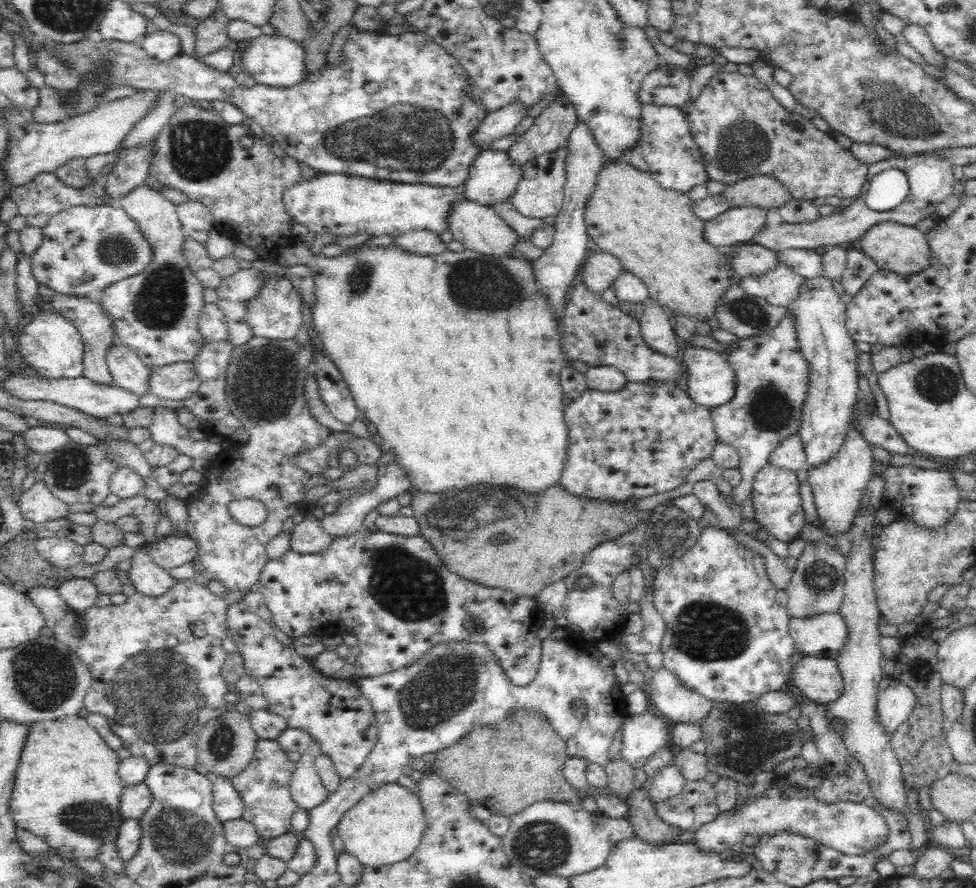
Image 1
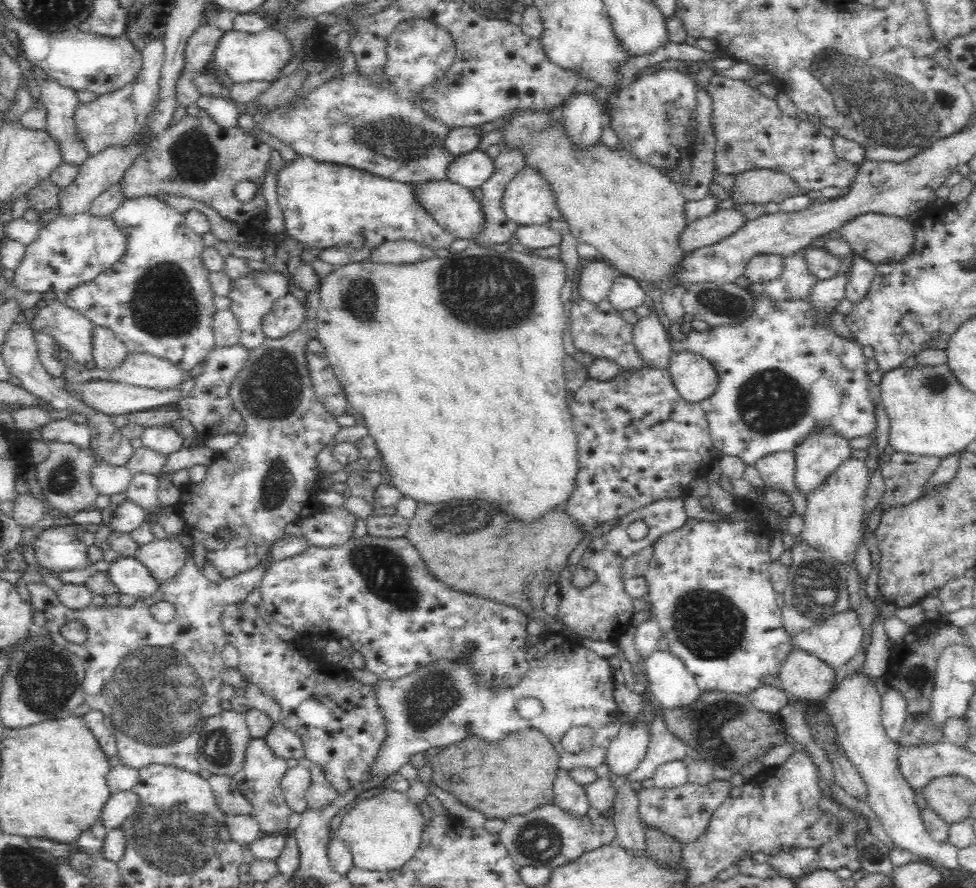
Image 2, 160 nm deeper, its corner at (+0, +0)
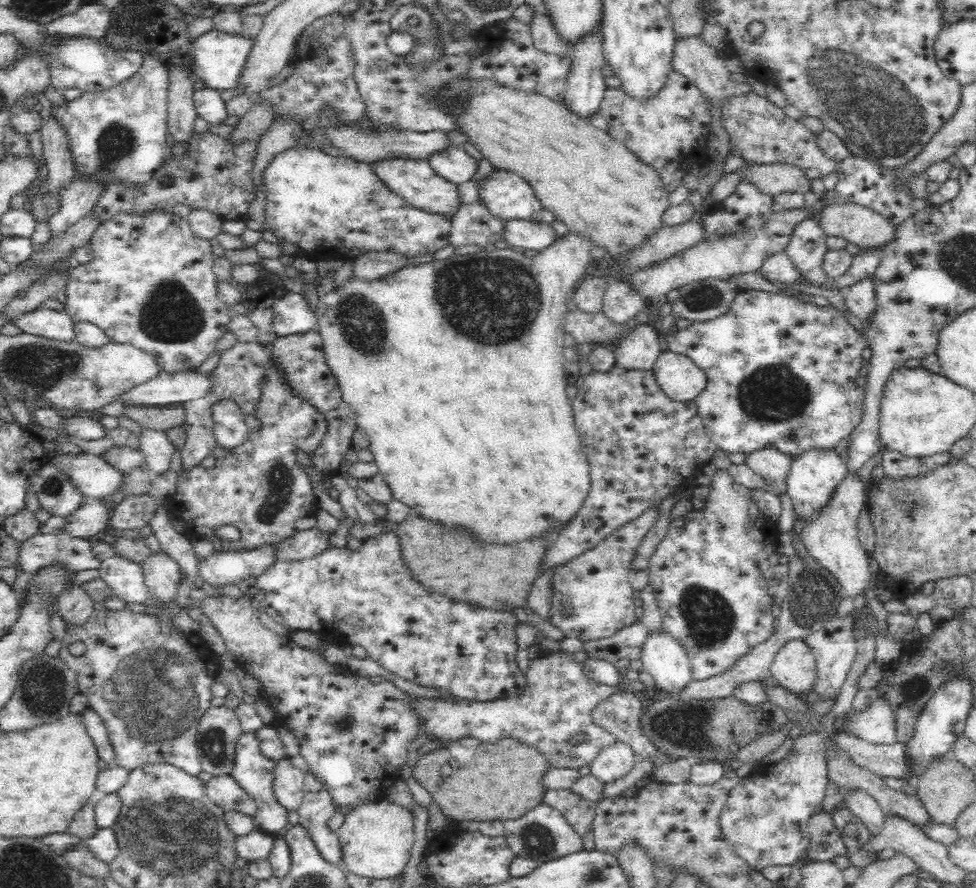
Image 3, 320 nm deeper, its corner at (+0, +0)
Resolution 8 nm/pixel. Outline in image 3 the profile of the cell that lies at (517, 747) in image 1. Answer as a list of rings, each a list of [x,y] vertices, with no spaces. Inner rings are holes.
[[[512,737],[495,742],[482,742],[472,760],[463,767],[454,765],[450,776],[442,776],[434,751],[420,757],[412,776],[438,804],[442,813],[463,824],[469,821],[518,819],[543,803],[546,790],[545,774],[550,768],[546,755],[537,747],[526,745]]]

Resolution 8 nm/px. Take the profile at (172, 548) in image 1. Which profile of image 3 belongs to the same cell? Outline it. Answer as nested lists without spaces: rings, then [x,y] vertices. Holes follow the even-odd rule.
[[[155,551],[148,553],[140,565],[150,598],[158,598],[165,602],[174,598],[181,575],[179,564],[174,558],[166,551]]]

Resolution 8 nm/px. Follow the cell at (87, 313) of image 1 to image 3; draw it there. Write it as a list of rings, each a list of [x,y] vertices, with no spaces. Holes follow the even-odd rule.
[[[36,308],[12,321],[22,332],[62,342],[76,341],[77,323],[62,310]]]

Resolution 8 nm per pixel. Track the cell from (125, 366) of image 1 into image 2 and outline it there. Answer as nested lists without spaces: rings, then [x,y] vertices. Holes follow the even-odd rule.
[[[96,326],[93,338],[93,354],[97,368],[106,373],[120,371],[130,357],[123,342],[110,330],[100,326]]]

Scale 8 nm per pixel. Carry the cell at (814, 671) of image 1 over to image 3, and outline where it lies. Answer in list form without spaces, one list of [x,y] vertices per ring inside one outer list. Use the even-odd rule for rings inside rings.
[[[803,640],[784,644],[769,669],[778,686],[801,697],[809,694],[818,682],[815,656]]]

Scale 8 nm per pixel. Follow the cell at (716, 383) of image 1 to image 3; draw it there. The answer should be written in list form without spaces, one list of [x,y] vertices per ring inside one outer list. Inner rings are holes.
[[[664,351],[653,371],[664,393],[674,401],[694,401],[708,385],[706,371],[682,354]]]

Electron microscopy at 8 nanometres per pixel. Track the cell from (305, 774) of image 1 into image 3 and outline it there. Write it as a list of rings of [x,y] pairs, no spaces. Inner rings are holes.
[[[289,758],[278,760],[273,782],[278,803],[288,811],[298,811],[302,803],[304,781],[304,772],[292,765]]]

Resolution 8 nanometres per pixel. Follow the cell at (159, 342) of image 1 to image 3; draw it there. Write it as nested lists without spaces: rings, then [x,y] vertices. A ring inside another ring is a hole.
[[[158,207],[151,211],[120,211],[111,215],[94,231],[90,238],[89,246],[93,251],[94,258],[86,264],[78,264],[74,269],[67,273],[67,279],[61,294],[65,311],[76,323],[92,323],[109,335],[109,338],[117,344],[131,345],[139,350],[146,351],[151,354],[158,362],[163,371],[168,373],[182,373],[197,370],[202,363],[210,357],[217,346],[218,340],[226,337],[228,334],[228,322],[230,322],[231,312],[228,305],[218,298],[217,284],[218,279],[216,273],[212,270],[212,259],[214,255],[211,250],[210,241],[197,237],[187,217],[177,216],[172,212],[164,212]]]

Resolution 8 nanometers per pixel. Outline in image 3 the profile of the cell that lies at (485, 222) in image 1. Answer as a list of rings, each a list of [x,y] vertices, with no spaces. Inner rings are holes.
[[[386,158],[385,160],[372,163],[372,168],[398,196],[401,196],[408,204],[428,214],[435,214],[451,221],[458,214],[460,206],[462,206],[460,190],[458,190],[457,184],[436,174],[436,171],[427,160]]]

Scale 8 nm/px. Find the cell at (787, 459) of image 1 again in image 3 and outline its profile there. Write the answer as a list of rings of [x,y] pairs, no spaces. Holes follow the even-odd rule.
[[[768,447],[747,454],[744,463],[760,476],[765,484],[763,488],[780,497],[780,494],[787,492],[786,478],[791,470],[792,460],[793,457],[781,450]]]

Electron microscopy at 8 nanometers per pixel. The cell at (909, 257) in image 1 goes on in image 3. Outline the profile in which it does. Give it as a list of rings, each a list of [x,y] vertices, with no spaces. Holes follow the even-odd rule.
[[[833,202],[828,204],[822,208],[819,216],[819,225],[822,230],[826,231],[827,236],[844,238],[850,244],[856,244],[860,251],[882,250],[882,248],[889,246],[890,242],[897,238],[898,225],[894,225],[889,219],[870,208],[852,202],[846,202],[846,204]]]

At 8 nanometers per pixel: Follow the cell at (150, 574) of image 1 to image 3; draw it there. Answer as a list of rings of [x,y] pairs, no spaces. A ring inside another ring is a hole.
[[[110,555],[101,560],[99,576],[110,586],[115,596],[125,603],[143,604],[150,597],[141,565],[132,560]]]

